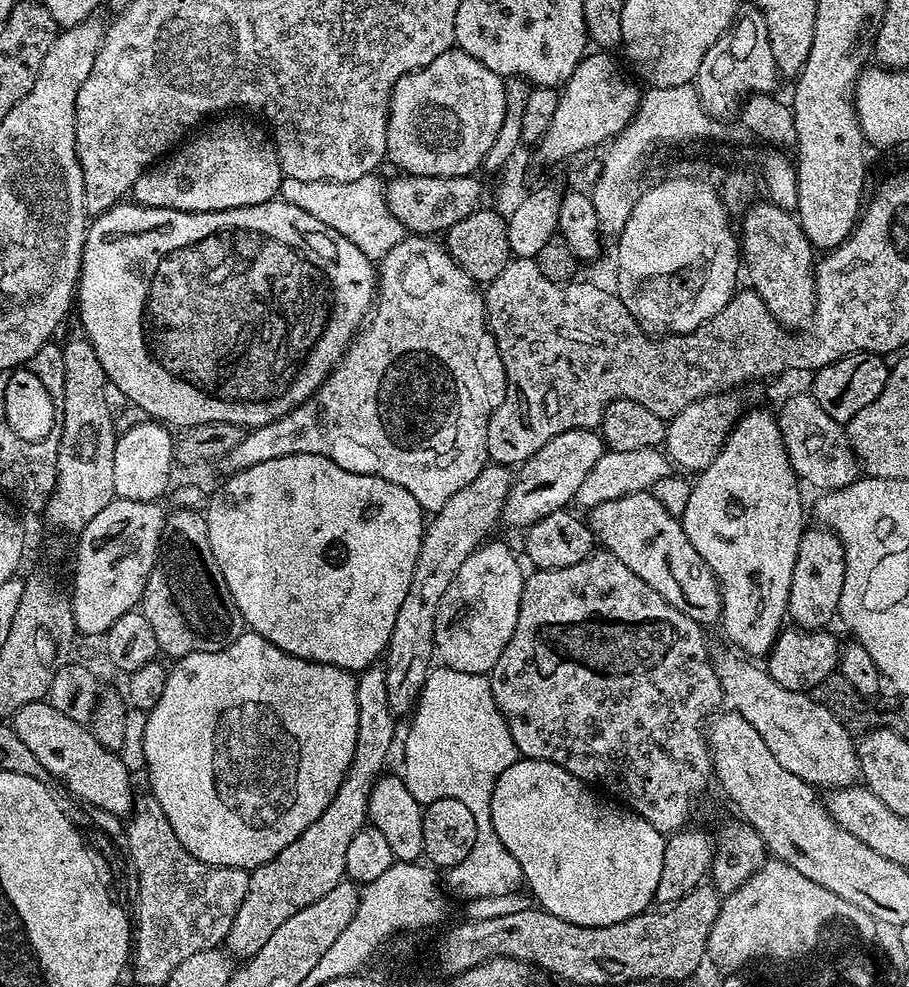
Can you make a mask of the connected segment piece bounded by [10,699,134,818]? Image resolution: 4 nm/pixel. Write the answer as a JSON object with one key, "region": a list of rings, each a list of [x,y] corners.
{"region":[[[47,699],[35,700],[22,706],[10,717],[10,726],[22,738],[22,742],[42,762],[49,777],[54,781],[65,780],[68,788],[80,800],[89,804],[89,809],[109,812],[121,818],[132,815],[134,791],[132,776],[124,765],[120,752],[111,752],[98,738],[94,738],[88,724],[74,722],[48,703]]]}

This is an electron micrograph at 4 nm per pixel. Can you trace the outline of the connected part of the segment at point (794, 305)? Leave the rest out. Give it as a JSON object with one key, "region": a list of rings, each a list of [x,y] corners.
{"region":[[[767,198],[760,199],[744,209],[740,224],[738,220],[742,268],[746,276],[748,272],[751,291],[762,298],[772,317],[783,327],[796,330],[815,308],[814,249],[793,213],[782,210]]]}

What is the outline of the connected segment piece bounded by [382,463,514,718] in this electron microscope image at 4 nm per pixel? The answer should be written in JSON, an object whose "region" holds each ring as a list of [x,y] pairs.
{"region":[[[489,463],[480,471],[478,478],[470,482],[470,486],[462,486],[462,490],[458,490],[458,494],[454,494],[454,498],[450,498],[450,502],[446,502],[446,506],[427,521],[422,546],[418,550],[418,562],[414,562],[414,575],[410,578],[410,590],[406,590],[406,598],[398,609],[394,634],[390,634],[382,662],[386,694],[390,694],[390,710],[397,717],[407,717],[415,709],[422,686],[433,667],[436,646],[434,622],[442,594],[446,594],[450,582],[454,582],[458,566],[470,558],[470,554],[487,537],[484,535],[496,522],[499,523],[513,479],[513,473],[505,465]]]}

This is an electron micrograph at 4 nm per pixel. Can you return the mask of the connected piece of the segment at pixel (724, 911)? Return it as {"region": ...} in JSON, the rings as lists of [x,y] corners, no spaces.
{"region":[[[775,858],[765,859],[762,867],[753,874],[738,890],[727,893],[720,901],[718,918],[714,918],[714,926],[710,926],[708,939],[709,961],[713,960],[720,968],[740,968],[747,960],[758,961],[767,954],[790,956],[792,953],[801,952],[812,944],[817,928],[829,916],[849,916],[853,924],[859,925],[863,937],[871,936],[877,939],[878,922],[866,910],[854,906],[854,902],[846,902],[846,898],[838,898],[834,890],[826,890],[826,886],[818,886],[818,882],[810,882],[806,874],[798,874],[794,866]]]}

